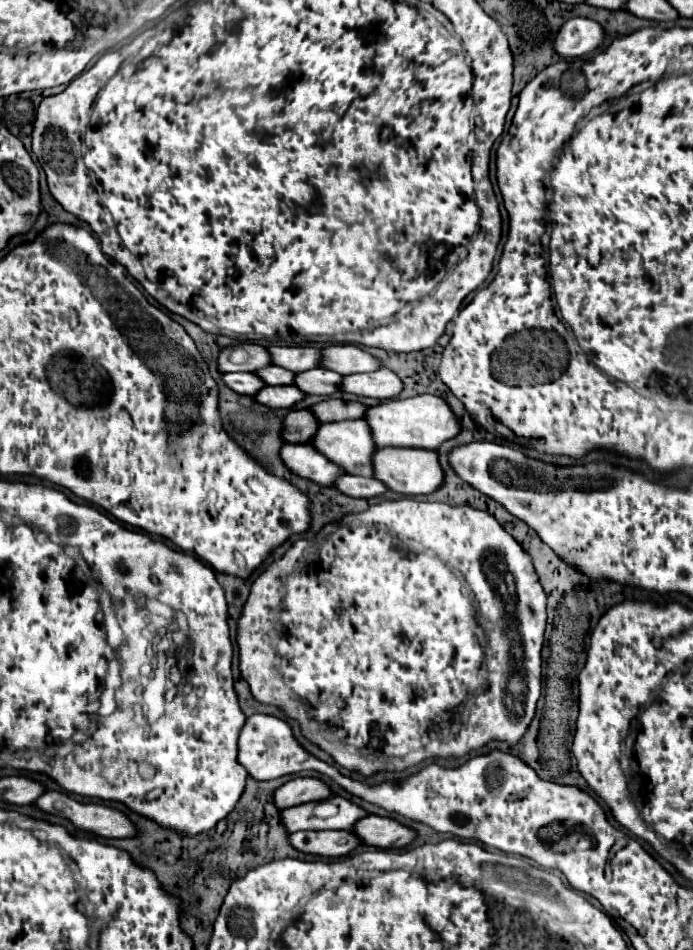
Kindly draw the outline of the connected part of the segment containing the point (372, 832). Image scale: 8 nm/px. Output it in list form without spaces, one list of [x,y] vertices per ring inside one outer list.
[[[384,816],[362,818],[360,822],[356,822],[354,832],[364,844],[378,848],[404,848],[416,838],[416,832],[412,828]]]

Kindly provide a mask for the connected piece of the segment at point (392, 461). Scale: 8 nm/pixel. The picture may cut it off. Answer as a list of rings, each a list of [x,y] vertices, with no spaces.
[[[380,448],[374,454],[374,478],[386,482],[394,492],[406,496],[432,494],[444,484],[444,472],[440,466],[438,452],[434,450],[412,450],[412,448]]]

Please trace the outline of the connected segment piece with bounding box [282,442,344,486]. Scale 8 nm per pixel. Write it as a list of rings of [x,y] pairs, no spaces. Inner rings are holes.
[[[310,442],[308,444],[286,444],[282,448],[282,460],[292,472],[296,472],[298,476],[310,478],[312,482],[320,486],[332,486],[336,478],[344,474],[340,466],[328,462],[324,454],[320,454],[316,446],[312,446]]]

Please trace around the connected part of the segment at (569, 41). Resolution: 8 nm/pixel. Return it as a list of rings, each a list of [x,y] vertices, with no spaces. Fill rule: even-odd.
[[[574,16],[560,28],[554,40],[554,50],[566,60],[576,60],[600,48],[604,40],[606,30],[596,20]]]

